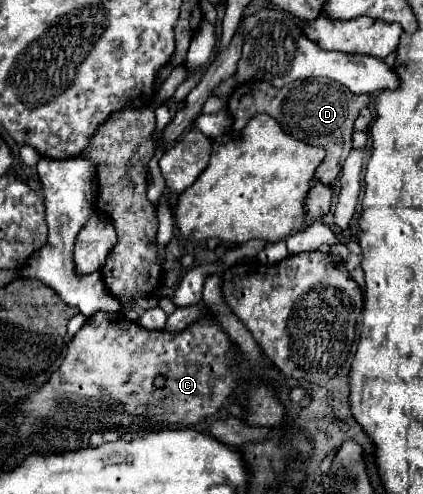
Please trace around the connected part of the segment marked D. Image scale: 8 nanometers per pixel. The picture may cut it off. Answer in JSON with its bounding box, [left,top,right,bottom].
[229,79,369,187]

